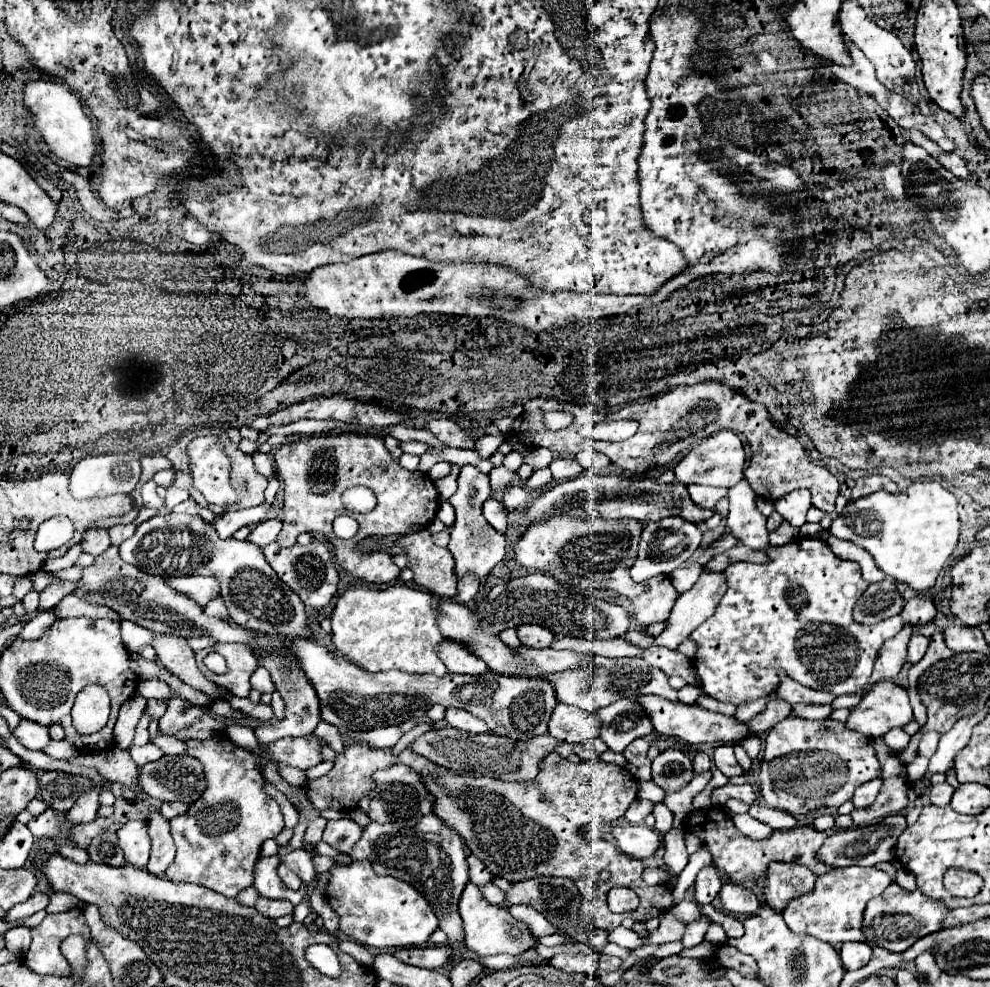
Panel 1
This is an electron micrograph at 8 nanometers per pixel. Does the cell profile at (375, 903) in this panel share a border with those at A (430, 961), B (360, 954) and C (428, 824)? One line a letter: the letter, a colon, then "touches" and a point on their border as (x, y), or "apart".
A: touches (409, 947)
B: touches (361, 944)
C: apart

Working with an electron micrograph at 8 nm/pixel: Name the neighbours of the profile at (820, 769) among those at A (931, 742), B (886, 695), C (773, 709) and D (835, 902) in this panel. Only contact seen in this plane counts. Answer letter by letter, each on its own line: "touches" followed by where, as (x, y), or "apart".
A: apart
B: touches (858, 731)
C: touches (776, 723)
D: apart

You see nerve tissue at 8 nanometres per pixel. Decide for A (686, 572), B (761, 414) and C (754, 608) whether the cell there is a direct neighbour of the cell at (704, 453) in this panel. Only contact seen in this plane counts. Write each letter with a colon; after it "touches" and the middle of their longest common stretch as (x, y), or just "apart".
A: apart
B: touches (737, 435)
C: touches (735, 483)

